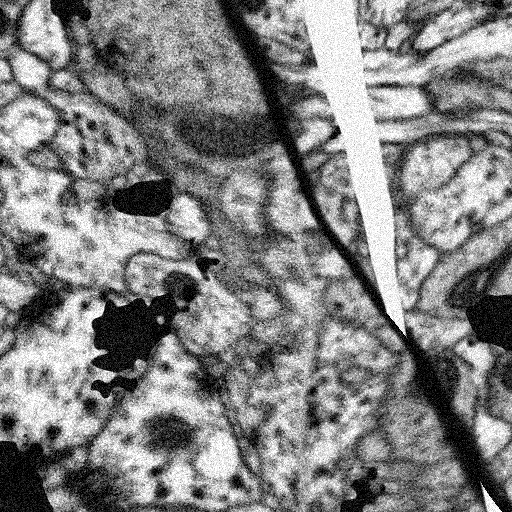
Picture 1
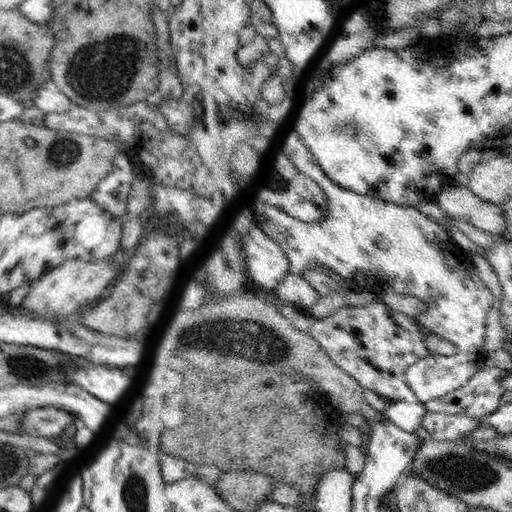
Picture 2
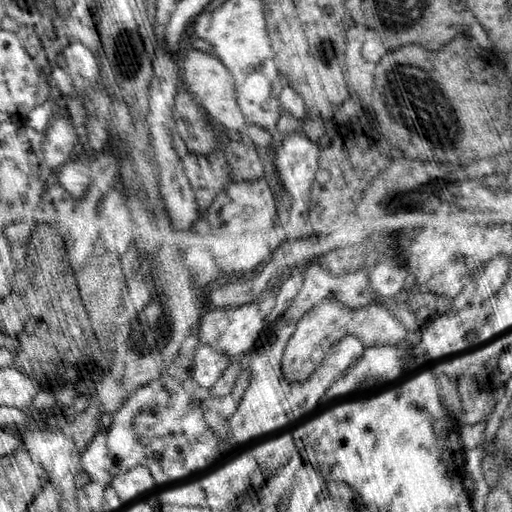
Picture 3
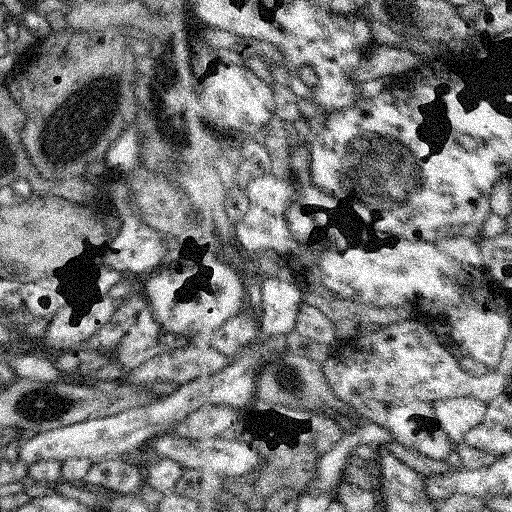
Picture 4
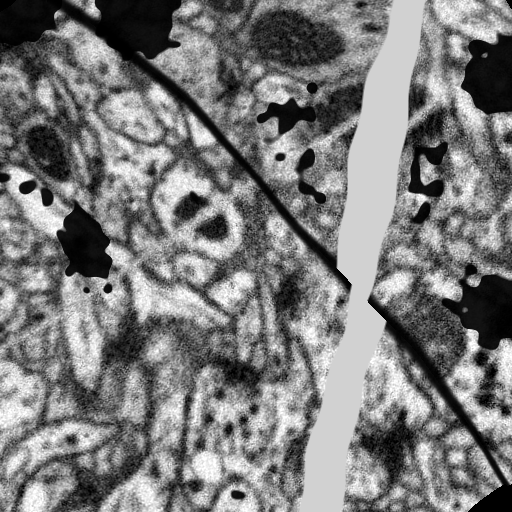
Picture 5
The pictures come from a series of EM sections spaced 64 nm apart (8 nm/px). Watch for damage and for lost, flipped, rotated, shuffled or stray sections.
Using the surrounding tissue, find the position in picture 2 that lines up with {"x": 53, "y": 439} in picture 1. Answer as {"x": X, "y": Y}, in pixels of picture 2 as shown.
{"x": 418, "y": 64}

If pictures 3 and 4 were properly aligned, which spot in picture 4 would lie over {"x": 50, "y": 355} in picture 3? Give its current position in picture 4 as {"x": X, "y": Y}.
{"x": 322, "y": 471}

